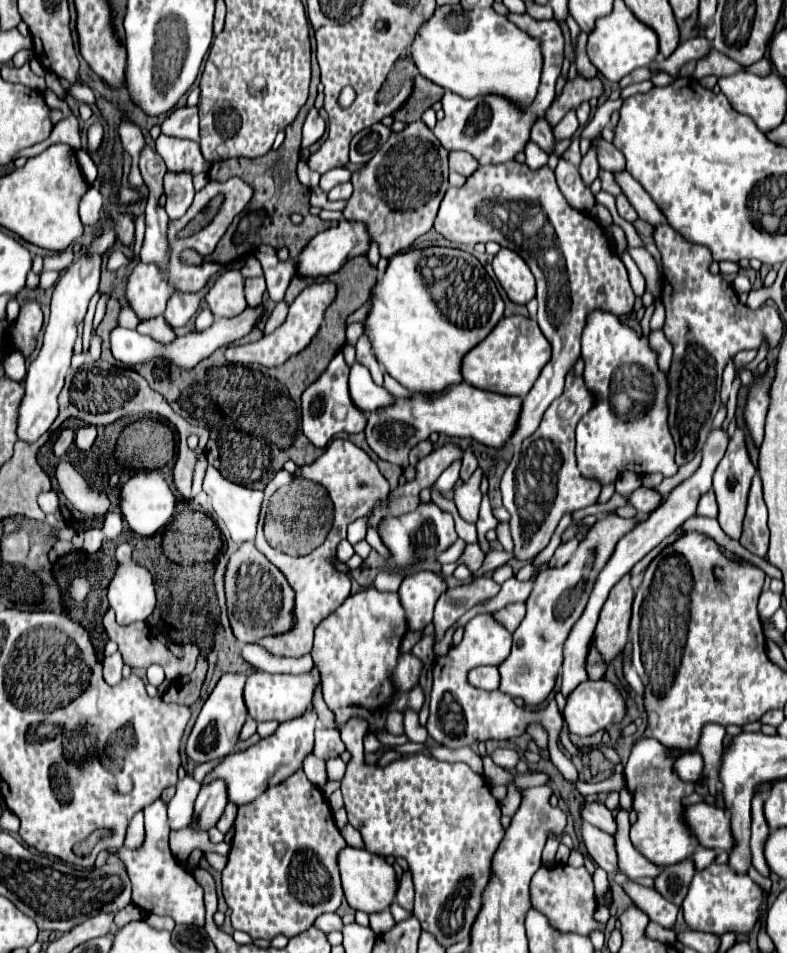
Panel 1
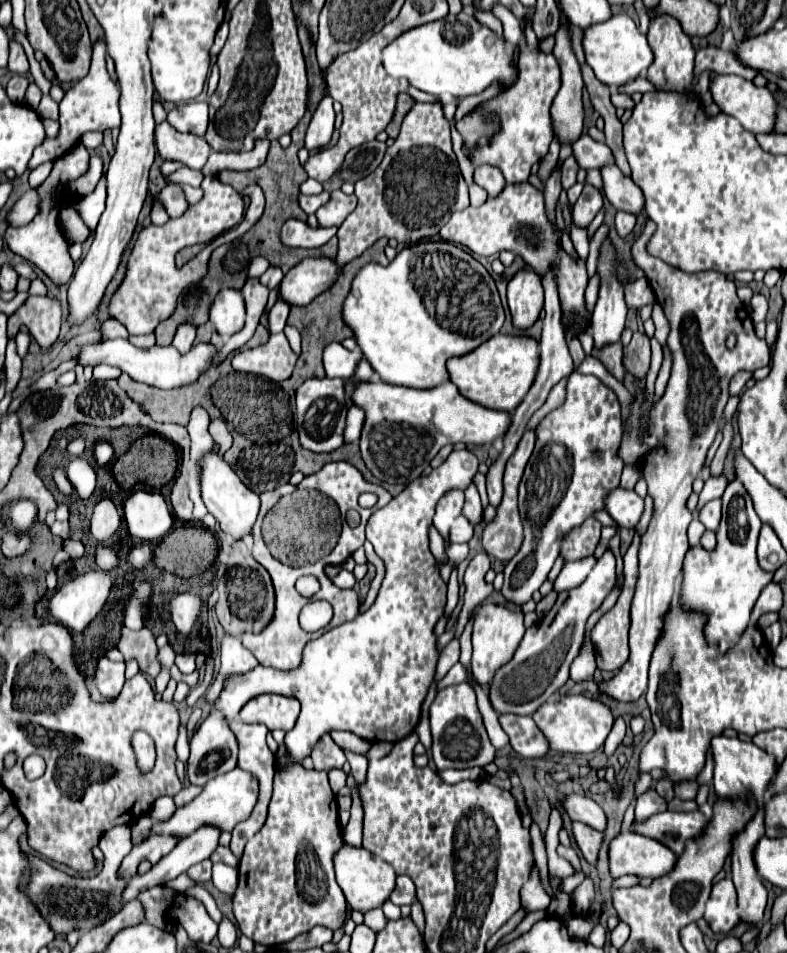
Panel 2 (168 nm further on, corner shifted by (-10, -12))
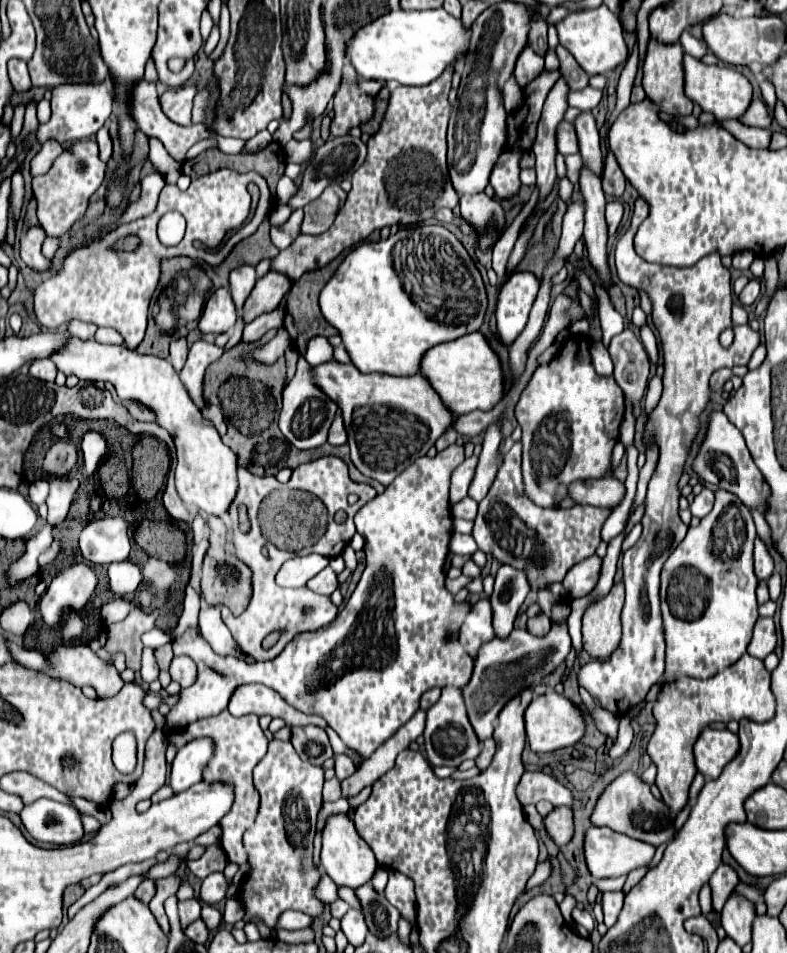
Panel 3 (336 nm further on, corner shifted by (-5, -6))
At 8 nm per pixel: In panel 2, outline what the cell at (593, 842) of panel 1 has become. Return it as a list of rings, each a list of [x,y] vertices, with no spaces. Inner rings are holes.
[[[574,823],[572,829],[574,829],[574,839],[576,839],[580,851],[584,853],[586,861],[590,865],[596,865],[598,853],[600,853],[602,841],[604,841],[604,833],[596,831],[596,829],[592,829],[592,827],[584,825],[584,823]]]

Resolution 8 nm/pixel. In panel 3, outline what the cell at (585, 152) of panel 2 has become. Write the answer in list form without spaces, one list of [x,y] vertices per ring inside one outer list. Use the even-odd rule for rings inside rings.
[[[561,121],[559,129],[555,133],[557,139],[557,151],[561,155],[571,155],[571,153],[579,153],[579,145],[577,145],[577,135],[575,129],[569,121]]]

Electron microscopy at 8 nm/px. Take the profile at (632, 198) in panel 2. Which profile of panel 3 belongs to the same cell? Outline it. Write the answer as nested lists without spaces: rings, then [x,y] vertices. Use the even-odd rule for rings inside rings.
[[[583,111],[575,119],[575,133],[579,137],[579,153],[583,157],[583,163],[601,177],[603,171],[603,153],[599,147],[599,131],[595,125],[595,117],[591,111]]]

